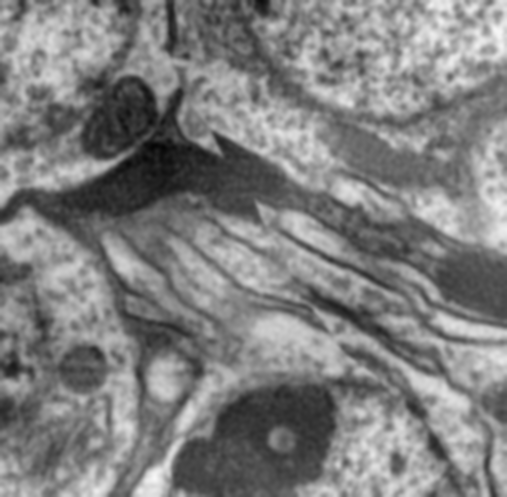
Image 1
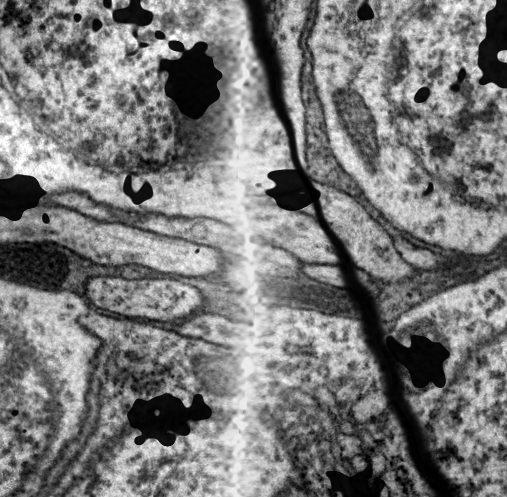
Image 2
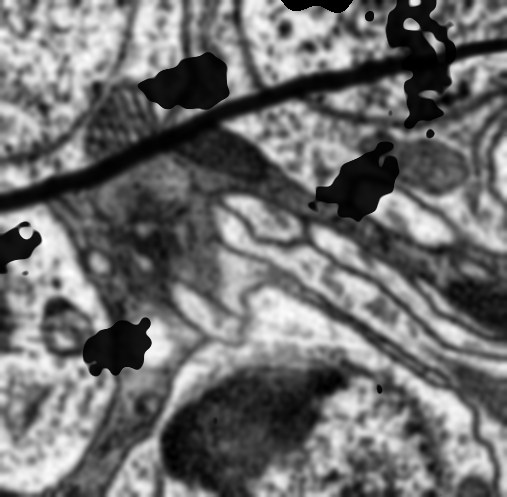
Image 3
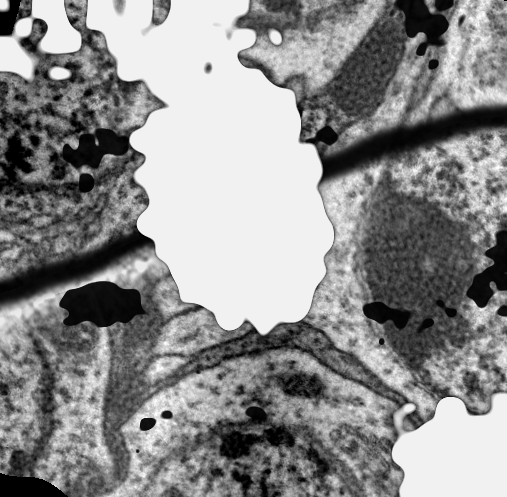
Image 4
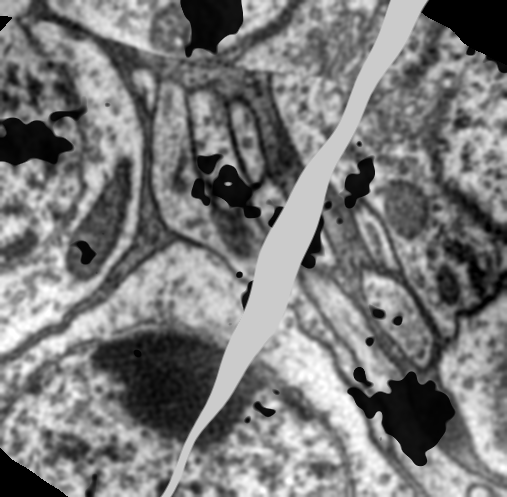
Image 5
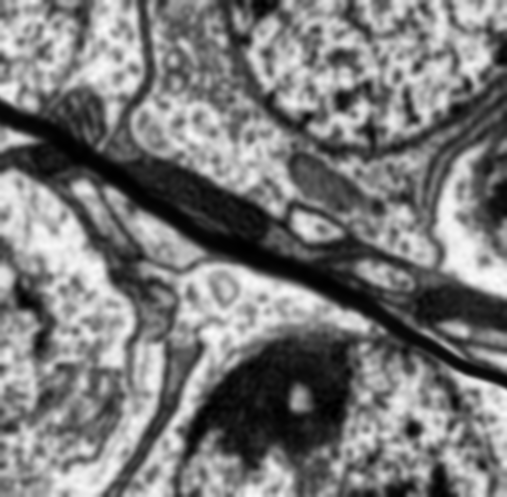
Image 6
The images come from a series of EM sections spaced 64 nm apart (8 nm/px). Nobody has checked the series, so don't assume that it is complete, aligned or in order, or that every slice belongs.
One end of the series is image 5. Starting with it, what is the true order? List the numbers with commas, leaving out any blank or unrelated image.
5, 2, 4, 6, 1, 3

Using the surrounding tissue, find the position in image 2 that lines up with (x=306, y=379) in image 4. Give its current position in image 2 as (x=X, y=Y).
(x=348, y=118)

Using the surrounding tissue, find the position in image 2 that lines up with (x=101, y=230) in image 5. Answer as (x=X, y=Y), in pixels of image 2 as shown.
(x=358, y=130)

